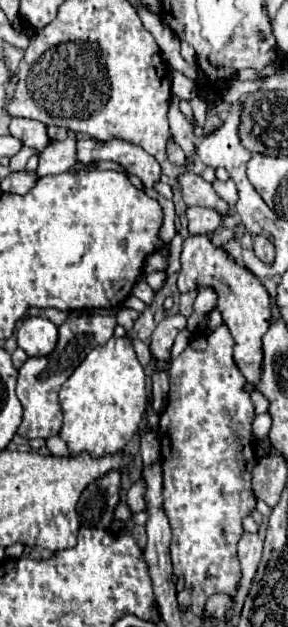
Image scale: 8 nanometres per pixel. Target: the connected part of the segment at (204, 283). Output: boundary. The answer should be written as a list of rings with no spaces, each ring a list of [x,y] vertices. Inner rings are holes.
[[[189,236],[183,242],[181,250],[181,272],[177,280],[179,292],[191,292],[195,288],[213,288],[217,292],[217,304],[215,310],[221,312],[223,324],[227,324],[233,340],[235,340],[235,364],[251,382],[253,386],[259,380],[261,374],[261,338],[269,330],[269,318],[271,318],[271,302],[265,286],[259,282],[259,278],[249,272],[247,268],[239,266],[223,246],[215,246],[209,236]]]

